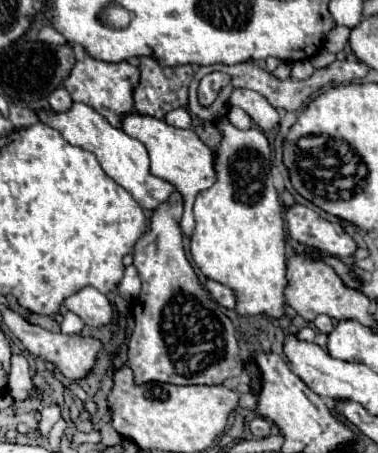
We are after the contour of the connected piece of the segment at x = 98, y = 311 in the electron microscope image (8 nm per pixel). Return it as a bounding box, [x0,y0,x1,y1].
[63,285,113,327]

